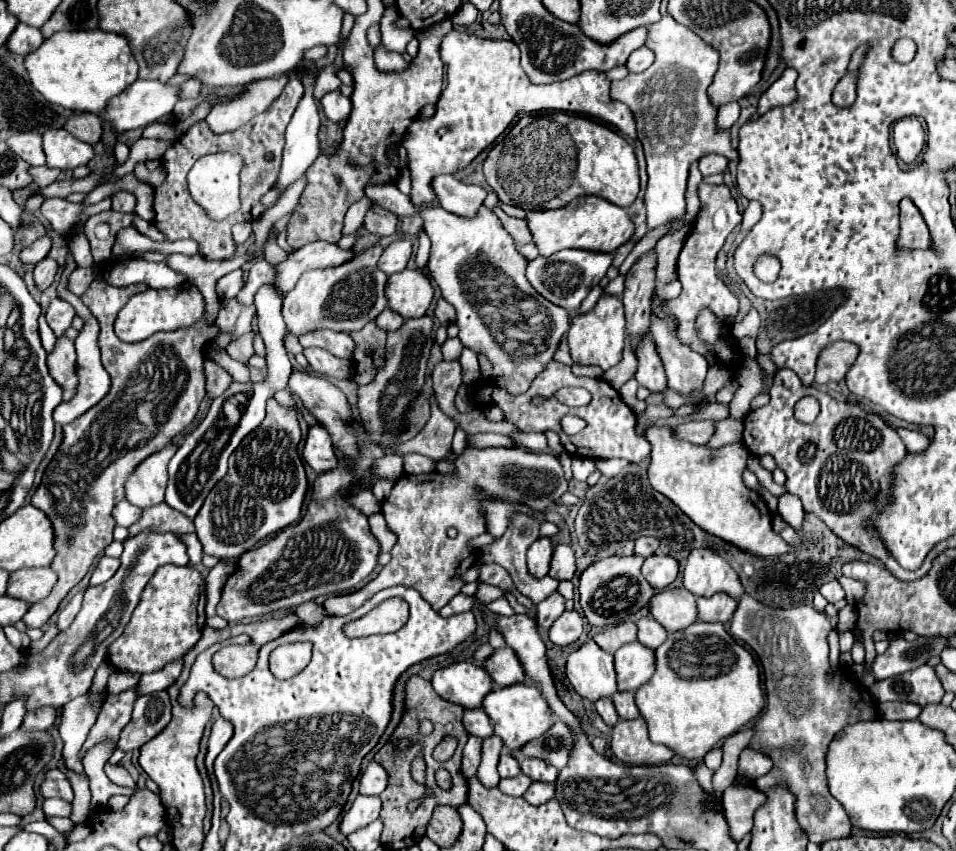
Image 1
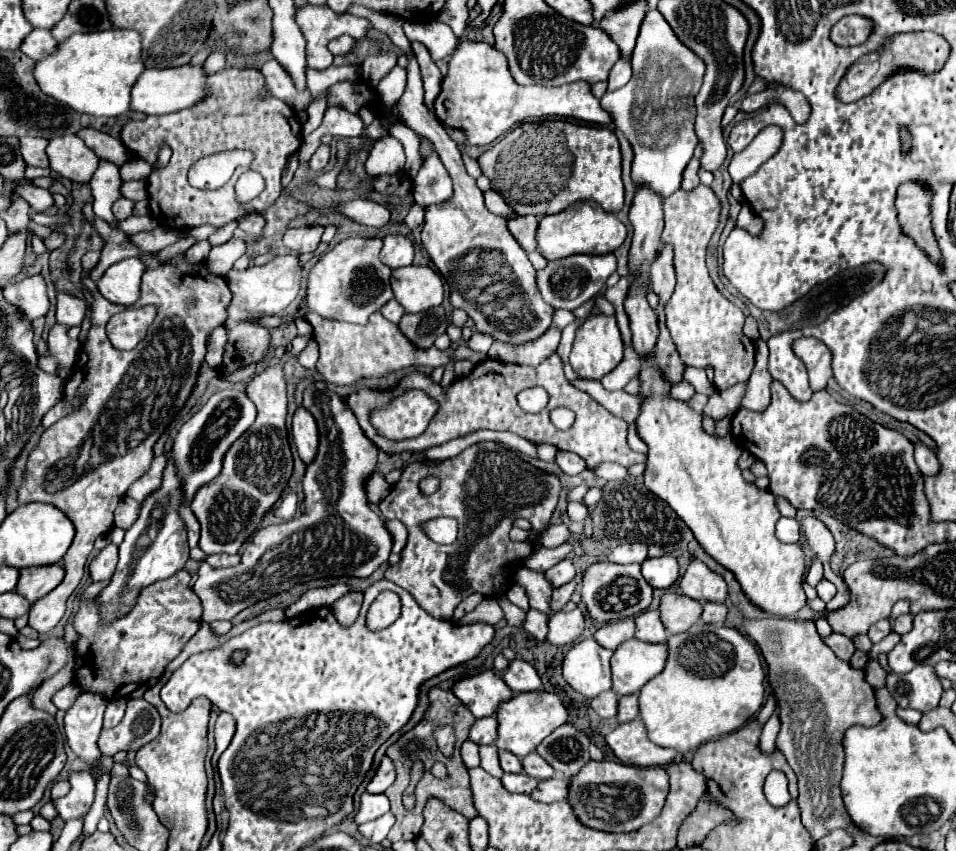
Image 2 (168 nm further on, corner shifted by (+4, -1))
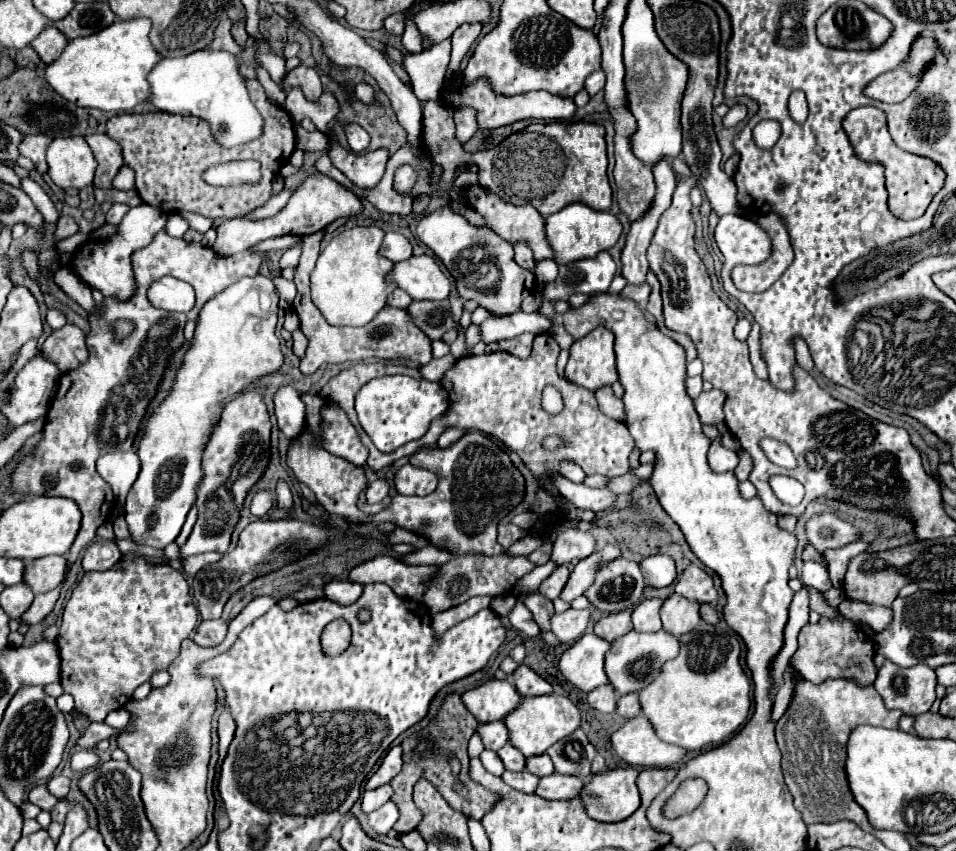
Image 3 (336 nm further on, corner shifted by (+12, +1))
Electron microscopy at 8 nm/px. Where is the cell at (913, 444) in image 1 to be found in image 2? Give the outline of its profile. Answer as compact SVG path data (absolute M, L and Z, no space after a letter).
M920 440L914 442L914 460L916 460L920 472L922 472L922 474L928 474L928 476L930 476L930 474L936 474L938 468L940 468L934 450L930 450L928 446L924 446Z

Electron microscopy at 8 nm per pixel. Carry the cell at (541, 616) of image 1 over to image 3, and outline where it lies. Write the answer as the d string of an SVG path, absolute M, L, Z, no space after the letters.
M606 546L606 548L600 548L596 550L592 556L580 560L574 568L574 572L570 574L570 580L566 584L566 588L562 590L560 598L566 600L566 602L572 602L576 600L578 596L582 596L586 592L586 588L592 584L596 572L600 570L602 564L614 560L620 556L620 548L618 546Z

